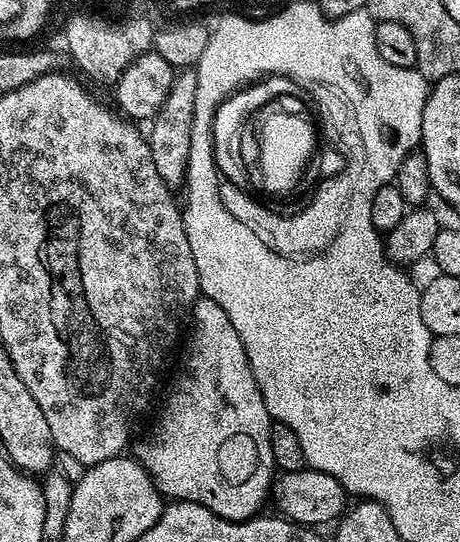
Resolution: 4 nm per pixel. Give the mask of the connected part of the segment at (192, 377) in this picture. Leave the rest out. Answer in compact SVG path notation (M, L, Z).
M202 296L192 307L193 318L194 331L190 334L190 347L182 362L182 371L166 398L166 407L158 418L154 435L139 444L136 457L150 473L159 494L167 499L200 504L216 516L244 522L255 517L272 494L272 483L276 478L270 443L272 419L252 376L244 344L240 344L240 336L236 336L236 328L232 328L232 320L228 320L224 308L220 308L216 300Z

